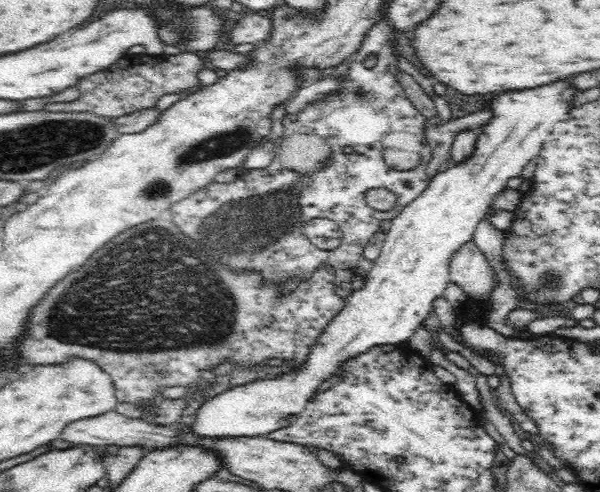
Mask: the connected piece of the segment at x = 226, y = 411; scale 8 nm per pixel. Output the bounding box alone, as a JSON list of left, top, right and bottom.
[190,78,576,437]

